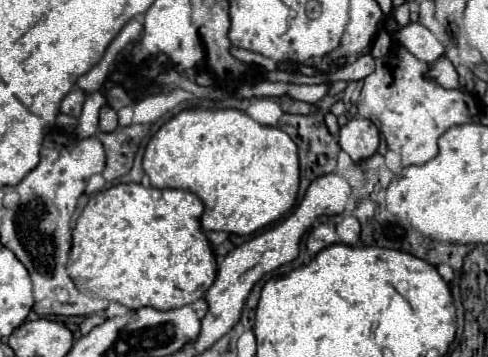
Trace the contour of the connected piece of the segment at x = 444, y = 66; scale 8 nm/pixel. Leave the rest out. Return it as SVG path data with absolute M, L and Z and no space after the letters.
M441 57L427 69L427 79L435 79L435 83L439 83L441 87L447 87L447 89L459 87L459 75L447 57Z

